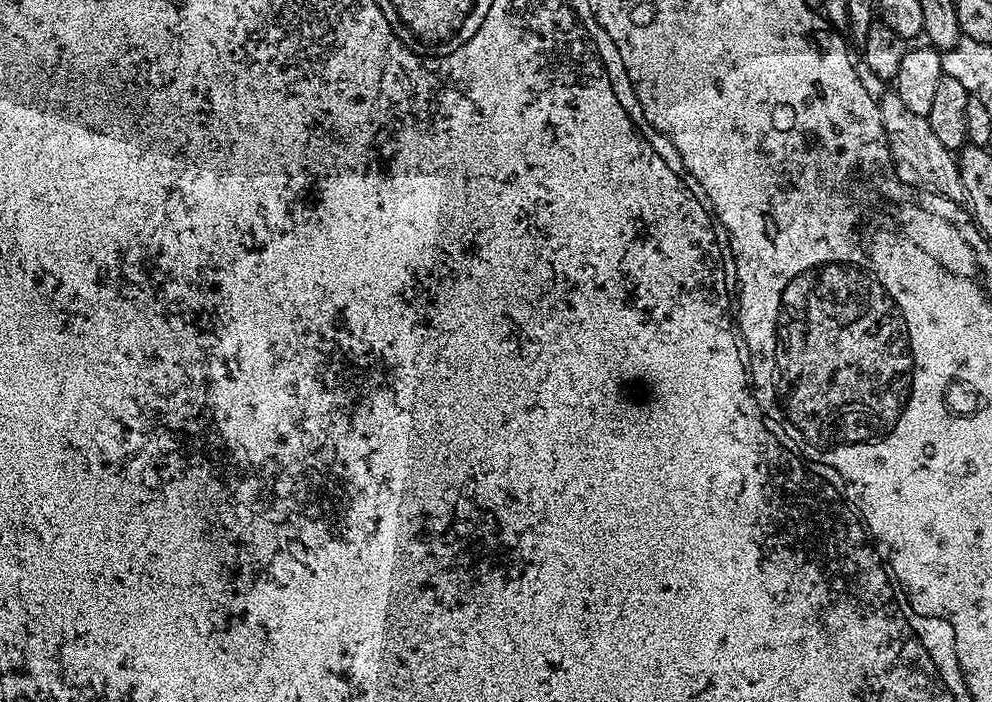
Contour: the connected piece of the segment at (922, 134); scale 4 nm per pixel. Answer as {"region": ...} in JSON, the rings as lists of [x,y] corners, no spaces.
{"region":[[[888,90],[888,93],[886,93],[884,96],[881,95],[879,97],[878,103],[880,105],[880,113],[882,114],[882,122],[887,127],[888,132],[890,132],[890,134],[888,136],[888,140],[890,140],[890,148],[891,148],[891,152],[892,152],[893,163],[898,166],[903,165],[902,162],[904,162],[906,164],[908,170],[907,170],[907,172],[906,172],[906,170],[904,172],[905,177],[912,182],[921,183],[924,188],[926,188],[928,186],[934,186],[935,191],[938,191],[939,189],[943,189],[943,192],[947,192],[947,194],[949,196],[951,196],[952,198],[954,198],[958,201],[963,201],[965,199],[965,195],[964,195],[964,187],[962,186],[962,178],[961,178],[961,174],[960,174],[959,163],[957,162],[957,159],[955,158],[955,155],[953,154],[953,151],[950,151],[949,149],[947,149],[944,146],[944,144],[942,144],[942,142],[940,142],[940,140],[936,137],[936,134],[933,132],[932,126],[930,126],[930,124],[927,120],[927,117],[915,114],[912,111],[910,111],[909,109],[907,109],[907,105],[905,105],[905,103],[902,102],[902,98],[900,98],[894,90]]]}

